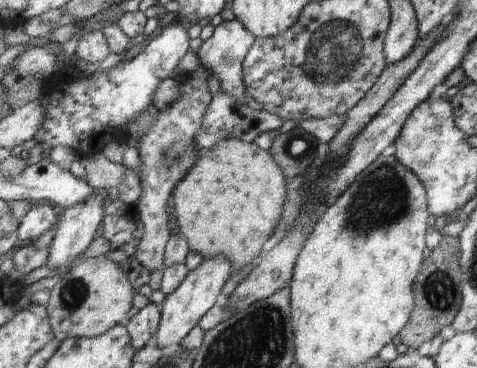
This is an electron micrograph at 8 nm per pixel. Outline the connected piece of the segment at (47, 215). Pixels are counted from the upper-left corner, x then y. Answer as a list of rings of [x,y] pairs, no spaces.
[[[49,205],[33,206],[20,221],[17,239],[35,243],[43,233],[49,231],[58,221],[59,215]]]

